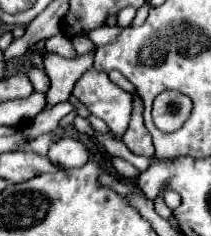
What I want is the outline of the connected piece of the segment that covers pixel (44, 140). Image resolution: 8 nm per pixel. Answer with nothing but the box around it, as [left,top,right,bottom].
[29,134,51,156]

